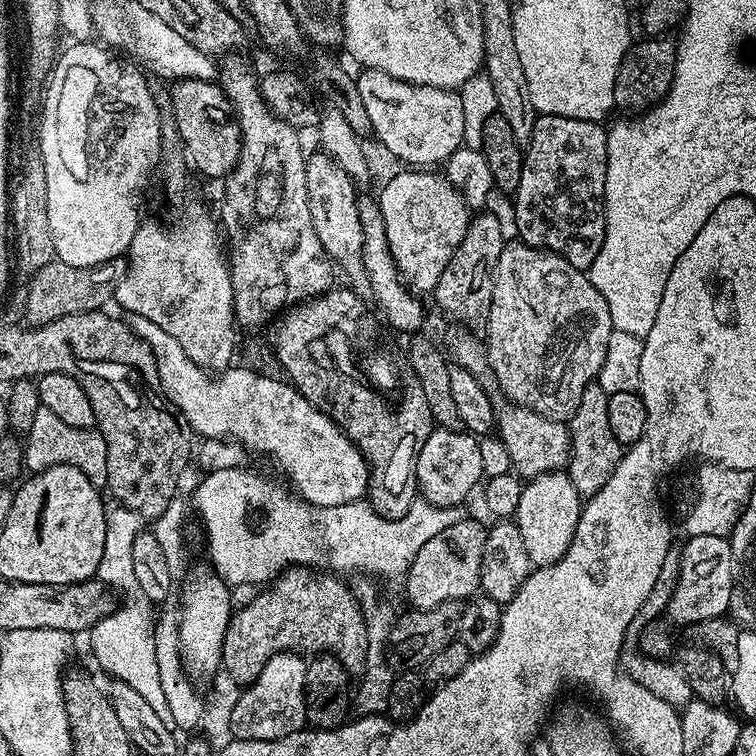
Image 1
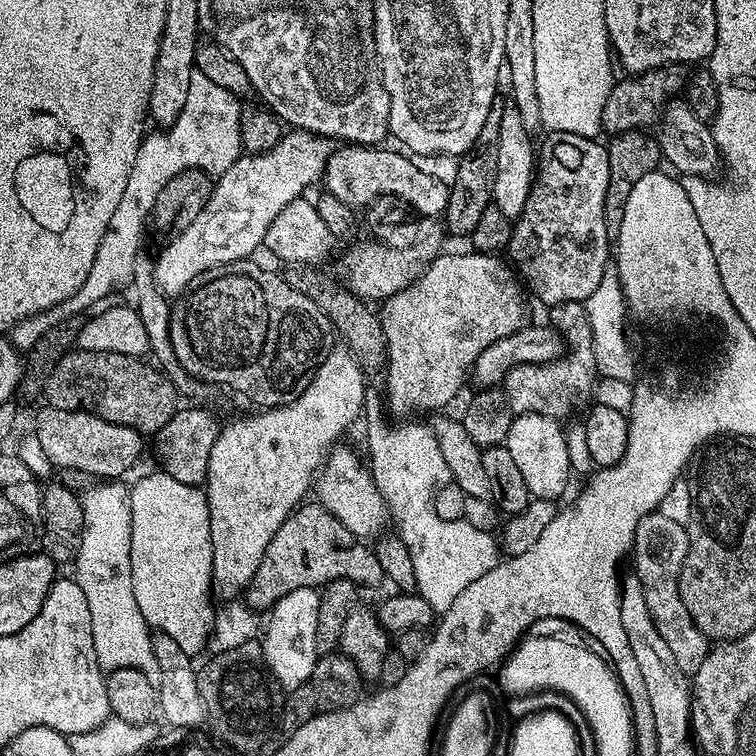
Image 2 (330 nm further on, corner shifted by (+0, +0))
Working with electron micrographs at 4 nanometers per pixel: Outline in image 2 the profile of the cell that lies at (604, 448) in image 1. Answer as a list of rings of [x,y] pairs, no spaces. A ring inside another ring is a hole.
[[[562,302],[551,305],[552,319],[550,324],[556,329],[558,335],[564,340],[565,353],[559,360],[550,361],[548,364],[516,365],[503,378],[502,391],[506,397],[506,404],[513,413],[537,412],[543,416],[565,418],[572,412],[572,407],[579,400],[584,400],[593,395],[594,385],[598,379],[596,359],[594,358],[594,334],[590,331],[590,318],[588,309],[581,302]]]

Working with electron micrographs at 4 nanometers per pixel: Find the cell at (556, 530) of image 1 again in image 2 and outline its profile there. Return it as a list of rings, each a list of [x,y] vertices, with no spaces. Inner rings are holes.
[[[521,412],[509,423],[508,438],[506,447],[510,450],[510,455],[514,457],[514,463],[517,464],[522,478],[526,481],[529,493],[533,497],[541,500],[555,501],[556,496],[564,492],[564,479],[570,476],[568,466],[568,438],[565,429],[560,429],[561,421],[555,416],[543,416],[537,412]]]

